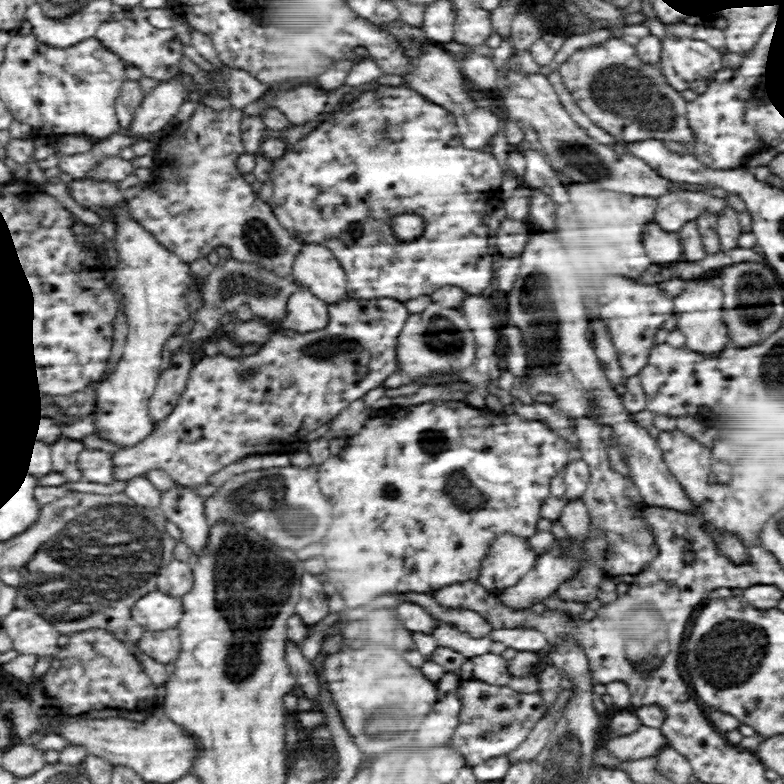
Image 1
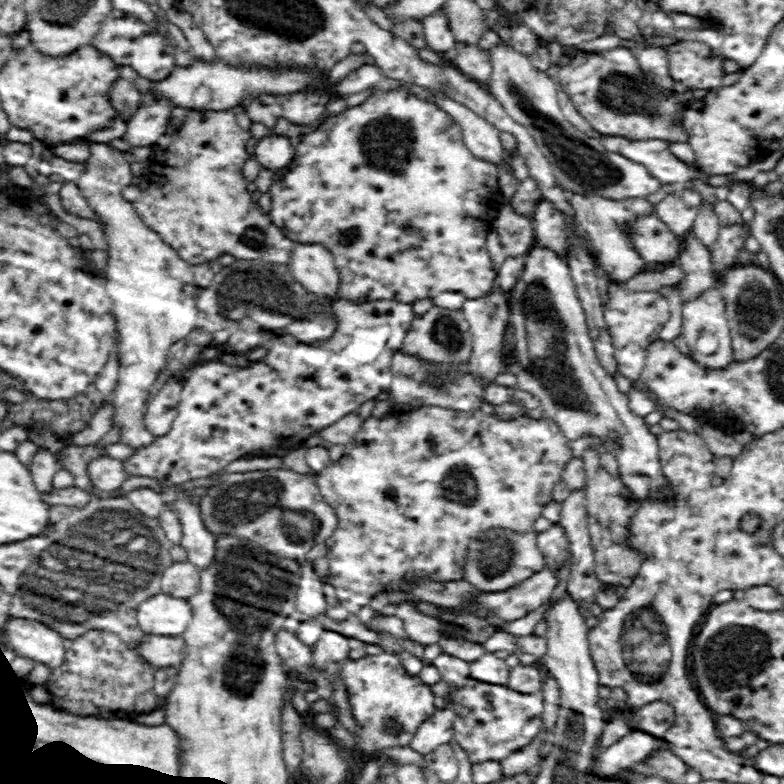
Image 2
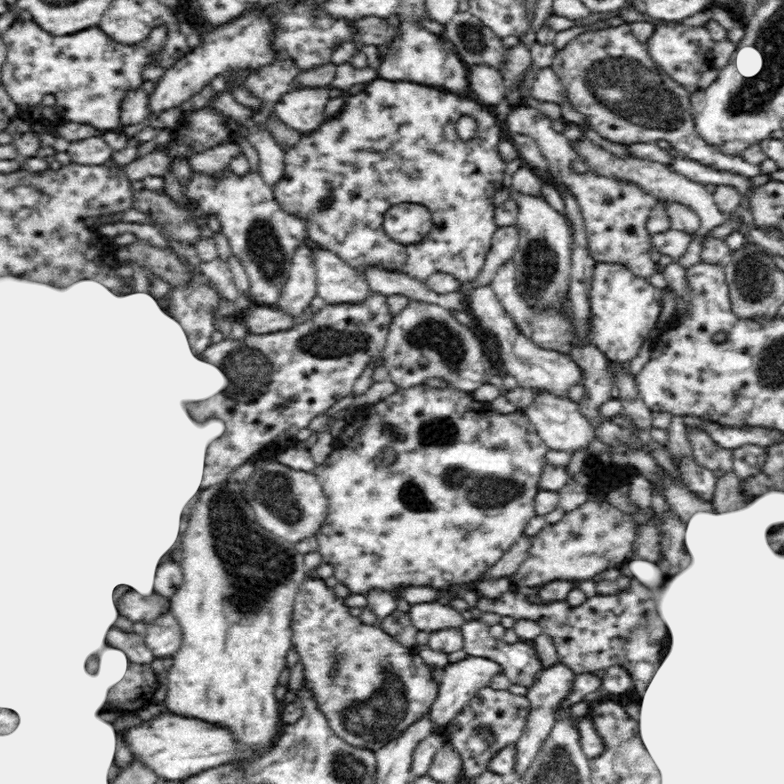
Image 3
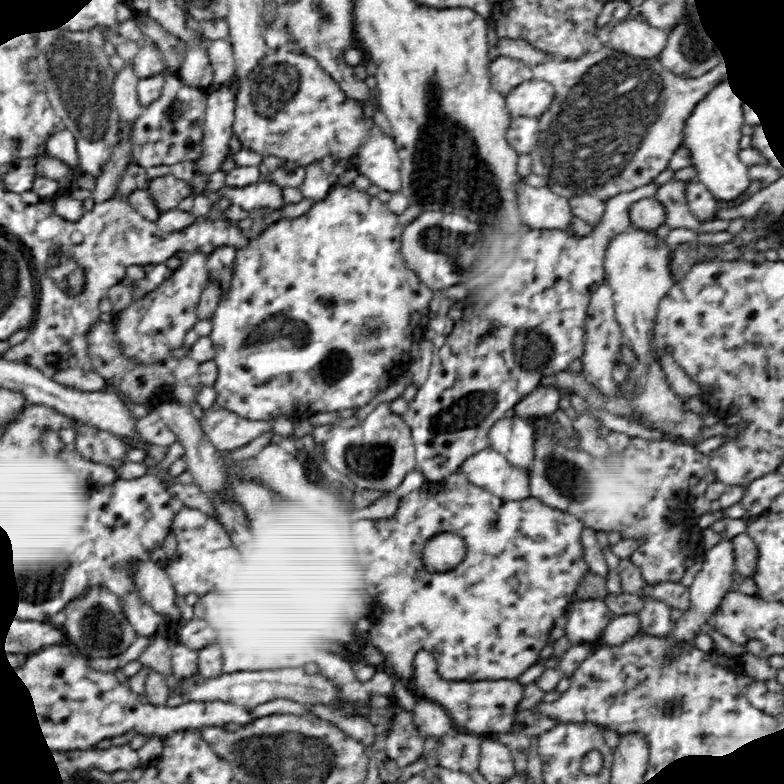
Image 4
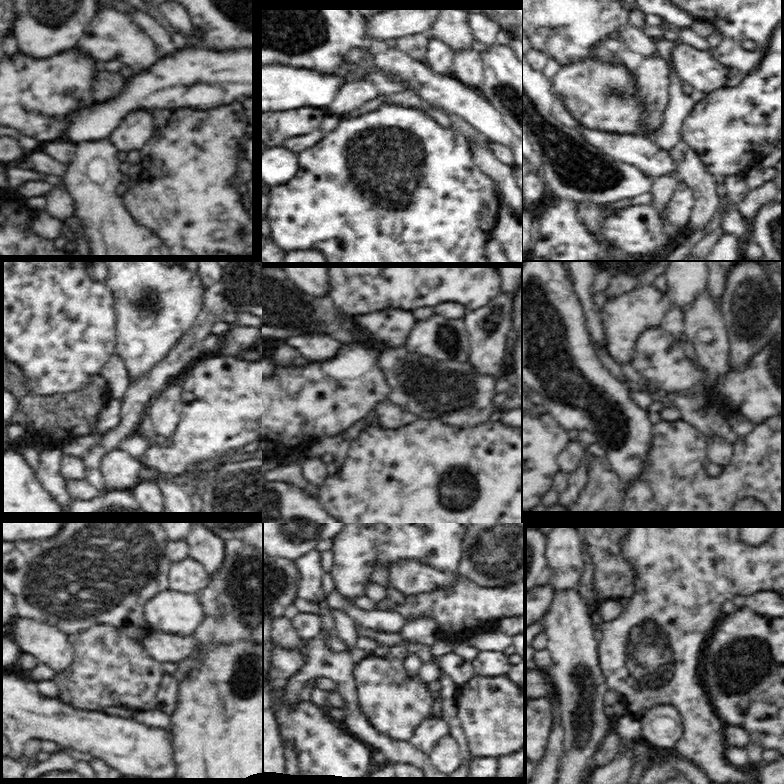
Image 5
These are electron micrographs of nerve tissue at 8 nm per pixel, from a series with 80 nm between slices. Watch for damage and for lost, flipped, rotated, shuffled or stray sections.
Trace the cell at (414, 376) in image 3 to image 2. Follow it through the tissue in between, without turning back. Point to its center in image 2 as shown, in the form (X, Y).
(439, 336)

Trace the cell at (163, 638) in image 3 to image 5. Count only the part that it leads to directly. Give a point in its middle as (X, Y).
(163, 647)

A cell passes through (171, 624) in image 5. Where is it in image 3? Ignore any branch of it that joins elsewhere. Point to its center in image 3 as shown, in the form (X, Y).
(141, 605)

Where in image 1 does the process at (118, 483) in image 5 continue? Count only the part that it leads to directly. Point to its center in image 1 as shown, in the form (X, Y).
(97, 467)

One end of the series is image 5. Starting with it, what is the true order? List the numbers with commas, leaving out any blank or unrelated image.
5, 2, 1, 4, 3

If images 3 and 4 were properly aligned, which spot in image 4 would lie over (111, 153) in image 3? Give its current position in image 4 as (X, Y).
(744, 502)

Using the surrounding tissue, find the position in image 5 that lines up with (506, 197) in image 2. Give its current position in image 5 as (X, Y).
(505, 207)

